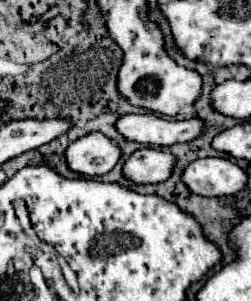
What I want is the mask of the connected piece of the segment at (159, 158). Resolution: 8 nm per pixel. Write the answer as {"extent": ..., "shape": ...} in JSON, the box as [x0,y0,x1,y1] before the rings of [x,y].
{"extent":[124,148,174,184],"shape":[[[142,148],[126,160],[124,174],[138,184],[158,184],[170,178],[174,166],[174,154],[156,148]]]}

